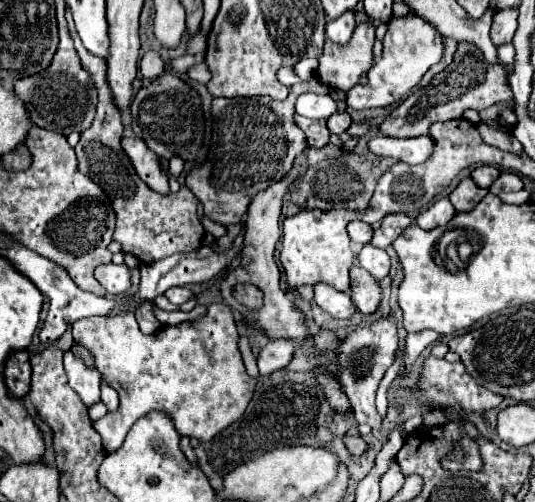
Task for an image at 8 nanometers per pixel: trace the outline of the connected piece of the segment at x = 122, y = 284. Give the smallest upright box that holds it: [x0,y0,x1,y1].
[95,263,131,295]

